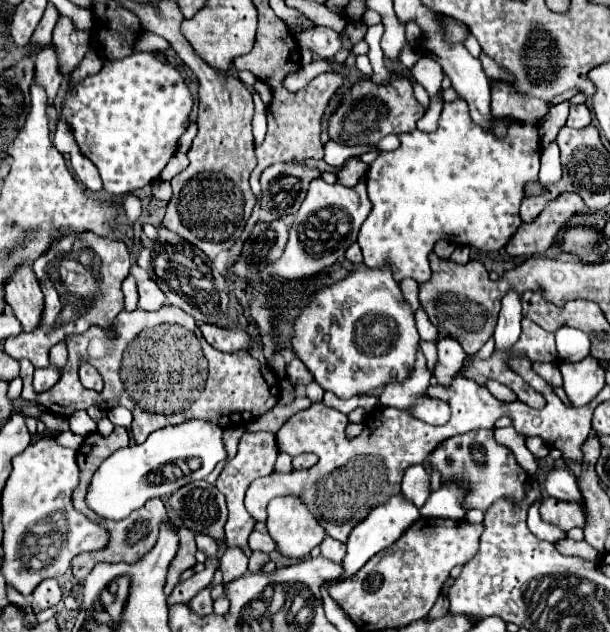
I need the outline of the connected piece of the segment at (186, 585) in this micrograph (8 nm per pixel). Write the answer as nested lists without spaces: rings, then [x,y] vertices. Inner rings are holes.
[[[218,559],[206,561],[206,569],[204,569],[202,573],[194,575],[194,577],[190,577],[188,581],[182,581],[182,583],[178,583],[178,585],[174,587],[172,595],[168,597],[168,603],[170,603],[170,605],[172,605],[174,601],[184,601],[184,603],[188,603],[200,589],[204,589],[204,587],[212,581],[212,573],[214,573],[216,567],[218,567]]]

